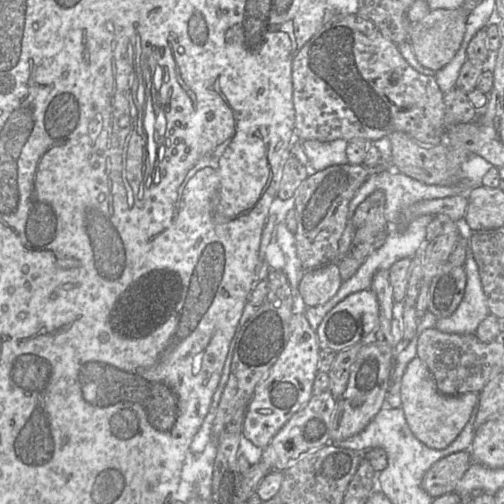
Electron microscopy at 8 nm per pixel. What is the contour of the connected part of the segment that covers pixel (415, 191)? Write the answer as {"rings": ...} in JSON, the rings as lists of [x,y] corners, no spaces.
{"rings":[[[391,166],[388,167],[388,170],[370,176],[361,185],[361,187],[358,189],[358,191],[350,201],[348,211],[348,222],[339,242],[338,256],[336,262],[344,258],[351,248],[353,237],[355,235],[356,230],[352,223],[352,218],[357,207],[373,192],[380,190],[384,193],[385,219],[390,225],[393,225],[401,219],[402,212],[409,206],[422,200],[441,199],[444,197],[450,197],[458,194],[467,194],[467,192],[471,189],[470,184],[471,183],[468,183],[467,181],[460,180],[459,182],[452,185],[428,185],[409,176],[406,176],[398,171],[395,171],[395,169]]]}

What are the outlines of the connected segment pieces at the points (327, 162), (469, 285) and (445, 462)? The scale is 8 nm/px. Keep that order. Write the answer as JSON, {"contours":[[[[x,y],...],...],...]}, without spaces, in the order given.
{"contours":[[[[343,139],[331,142],[305,140],[300,143],[310,167],[317,171],[333,165],[348,164],[346,155],[347,141]]],[[[463,228],[465,232],[467,232],[467,249],[466,249],[466,261],[464,264],[464,269],[466,272],[466,288],[464,297],[459,304],[456,311],[449,317],[439,318],[436,323],[436,328],[444,333],[455,333],[455,334],[476,334],[477,328],[479,324],[490,315],[488,300],[483,291],[481,278],[478,271],[478,265],[473,257],[473,254],[468,247],[468,232],[476,232],[476,231],[467,231]]],[[[470,450],[443,457],[425,473],[423,488],[433,498],[454,492],[473,461]]]]}

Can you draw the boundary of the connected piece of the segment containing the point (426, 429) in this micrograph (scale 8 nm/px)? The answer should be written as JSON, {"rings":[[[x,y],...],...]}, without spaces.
{"rings":[[[419,358],[412,359],[401,380],[401,408],[412,433],[430,448],[447,448],[461,433],[478,401],[478,393],[447,396],[439,392],[434,377]]]}

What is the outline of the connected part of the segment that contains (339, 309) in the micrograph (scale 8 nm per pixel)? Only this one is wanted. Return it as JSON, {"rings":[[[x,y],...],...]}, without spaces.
{"rings":[[[363,290],[349,295],[332,308],[322,319],[316,329],[316,335],[321,350],[334,352],[345,350],[359,342],[369,340],[373,331],[379,325],[379,303],[375,293]]]}

